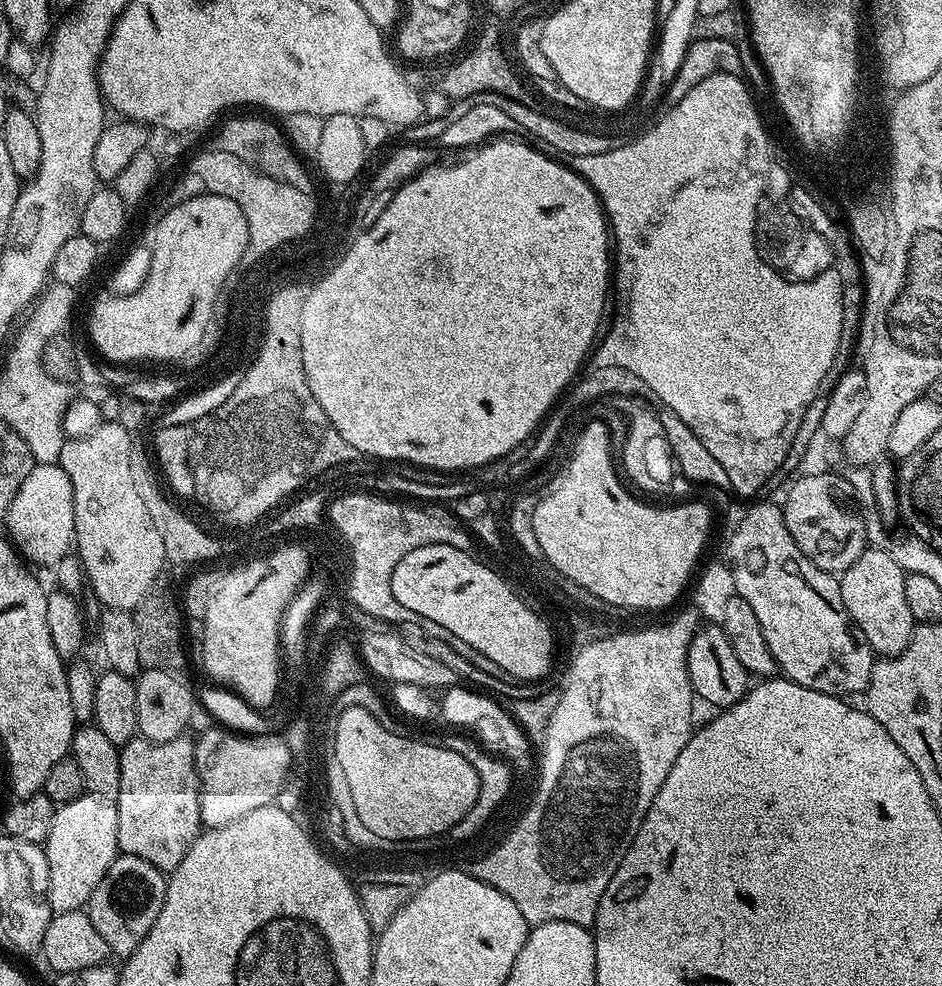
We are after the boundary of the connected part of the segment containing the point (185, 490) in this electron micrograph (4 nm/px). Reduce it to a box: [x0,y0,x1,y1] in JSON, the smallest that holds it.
[155,288,358,520]

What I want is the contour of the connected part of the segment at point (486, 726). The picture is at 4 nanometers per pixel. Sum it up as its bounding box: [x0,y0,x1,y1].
[440,685,534,774]

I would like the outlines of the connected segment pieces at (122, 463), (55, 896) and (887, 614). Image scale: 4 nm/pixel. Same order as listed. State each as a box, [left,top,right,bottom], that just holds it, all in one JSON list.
[[58,422,162,612],[42,794,117,913],[839,546,914,657]]

